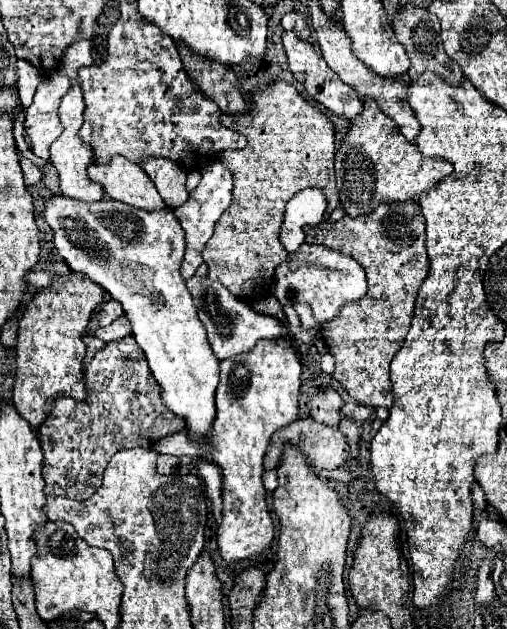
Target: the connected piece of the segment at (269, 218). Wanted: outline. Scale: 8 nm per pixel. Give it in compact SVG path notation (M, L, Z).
M277 80L265 88L253 90L251 100L253 102L247 114L221 114L219 116L219 122L223 126L245 134L247 146L243 150L225 150L223 154L219 154L219 160L233 174L233 200L231 200L231 206L223 212L223 216L215 224L213 238L207 242L203 250L203 260L209 266L207 276L211 280L221 282L237 298L249 300L249 302L268 292L277 264L285 262L289 256L285 248L279 244L279 228L283 222L287 200L303 188L321 188L329 200L329 212L333 212L341 204L339 192L335 188L335 168L333 168L335 130L333 130L333 122L329 120L329 116L323 114L319 108L311 106L295 90L295 86L283 80Z

